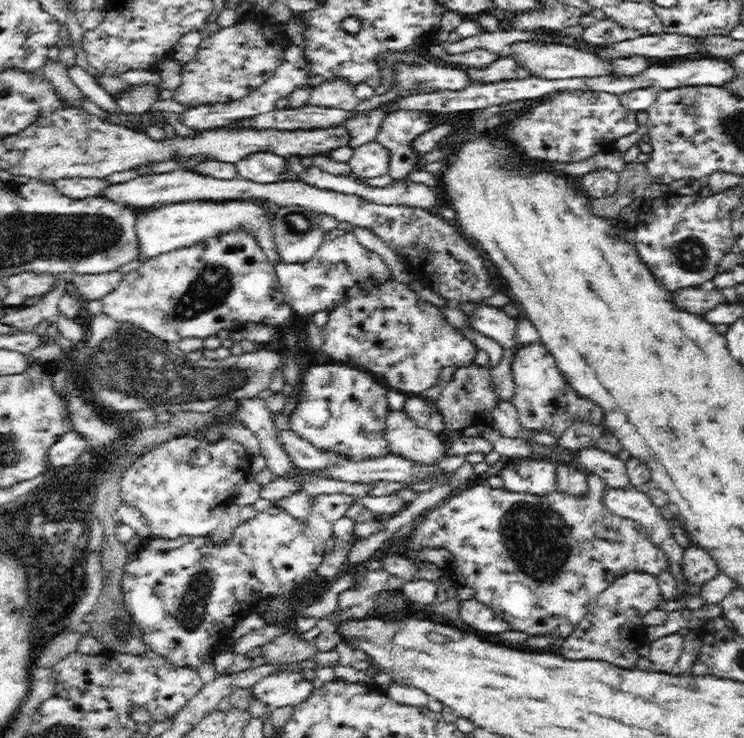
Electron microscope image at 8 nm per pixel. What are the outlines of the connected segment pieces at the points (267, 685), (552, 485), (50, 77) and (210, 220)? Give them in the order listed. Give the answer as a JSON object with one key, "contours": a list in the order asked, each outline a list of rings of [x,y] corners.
{"contours":[[[[288,670],[282,673],[272,672],[262,677],[255,685],[255,696],[264,699],[274,708],[298,706],[315,694],[311,680],[307,680],[300,673]]],[[[542,458],[509,461],[496,473],[504,489],[510,492],[546,496],[557,490],[556,468],[558,463]]],[[[48,63],[48,66],[45,66],[41,75],[48,80],[61,104],[79,107],[88,100],[86,94],[68,76],[67,71],[63,70],[56,63]]],[[[226,201],[220,205],[214,203],[182,203],[165,205],[164,207],[146,210],[137,216],[135,222],[135,233],[137,238],[137,257],[138,262],[148,262],[152,258],[190,246],[198,241],[212,236],[220,231],[236,229],[237,227],[247,227],[256,230],[260,237],[260,243],[264,251],[268,253],[270,260],[276,264],[284,264],[282,255],[278,253],[272,228],[267,220],[266,211],[254,203]]]]}

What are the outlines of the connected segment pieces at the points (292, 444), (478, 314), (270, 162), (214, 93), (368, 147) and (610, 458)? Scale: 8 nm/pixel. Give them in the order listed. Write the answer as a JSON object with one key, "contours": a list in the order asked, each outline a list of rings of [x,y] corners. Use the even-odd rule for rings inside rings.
{"contours":[[[[276,429],[276,441],[296,469],[322,470],[322,468],[328,468],[328,466],[336,466],[336,464],[345,460],[345,458],[326,455],[322,451],[318,451],[312,445],[298,438],[296,432],[290,430]]],[[[480,305],[476,306],[470,316],[467,316],[470,327],[484,336],[493,338],[508,348],[516,336],[516,319],[508,316],[502,307]]],[[[255,152],[235,164],[239,178],[268,184],[278,182],[283,176],[285,158],[271,152]]],[[[261,14],[252,22],[238,22],[235,26],[212,33],[201,42],[198,58],[182,66],[182,84],[172,89],[173,99],[178,104],[197,107],[230,104],[250,96],[268,82],[280,66],[285,37],[278,25]]],[[[376,141],[365,142],[354,149],[349,164],[356,174],[364,178],[384,176],[392,168],[392,153]]],[[[597,448],[581,451],[580,463],[591,475],[602,478],[614,490],[634,490],[626,461]]]]}

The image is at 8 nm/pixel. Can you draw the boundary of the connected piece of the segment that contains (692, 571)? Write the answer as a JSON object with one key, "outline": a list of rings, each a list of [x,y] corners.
{"outline":[[[691,546],[684,551],[684,576],[688,584],[696,588],[719,574],[719,566],[710,554],[697,546]]]}

